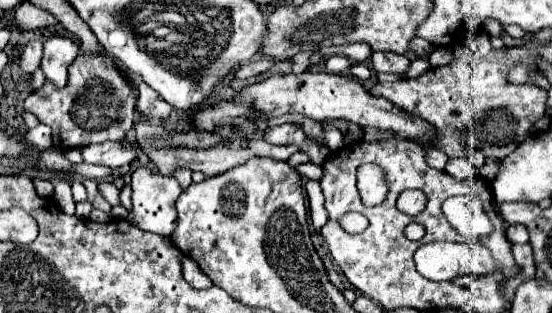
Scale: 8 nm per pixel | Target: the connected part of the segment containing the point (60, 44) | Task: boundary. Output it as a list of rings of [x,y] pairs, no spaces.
[[[51,36],[45,42],[41,68],[45,76],[55,86],[61,88],[67,82],[67,68],[77,56],[79,56],[79,44],[75,40],[71,40],[69,36]]]

